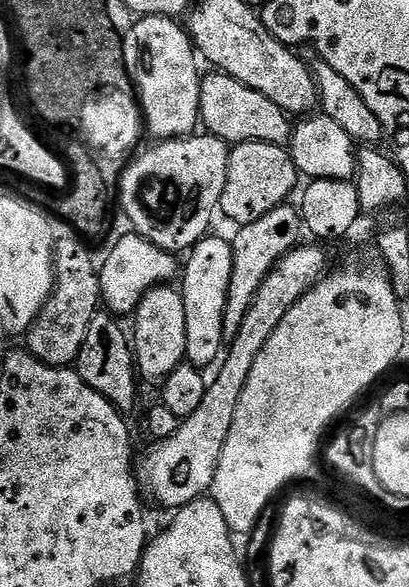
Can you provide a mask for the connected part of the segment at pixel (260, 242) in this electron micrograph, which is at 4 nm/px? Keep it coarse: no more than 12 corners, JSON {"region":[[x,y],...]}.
{"region":[[282,204],[232,236],[224,334],[236,338],[264,278],[304,236]]}

